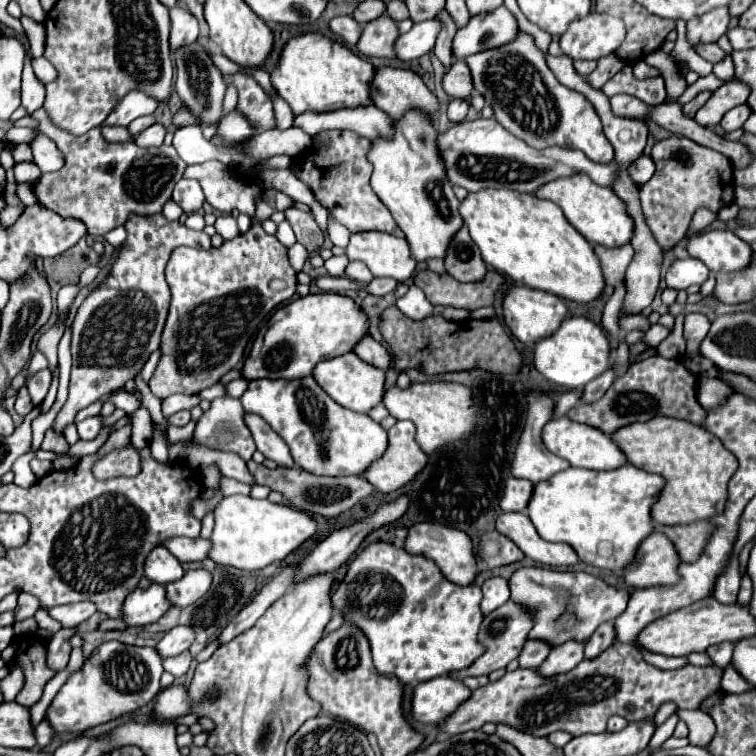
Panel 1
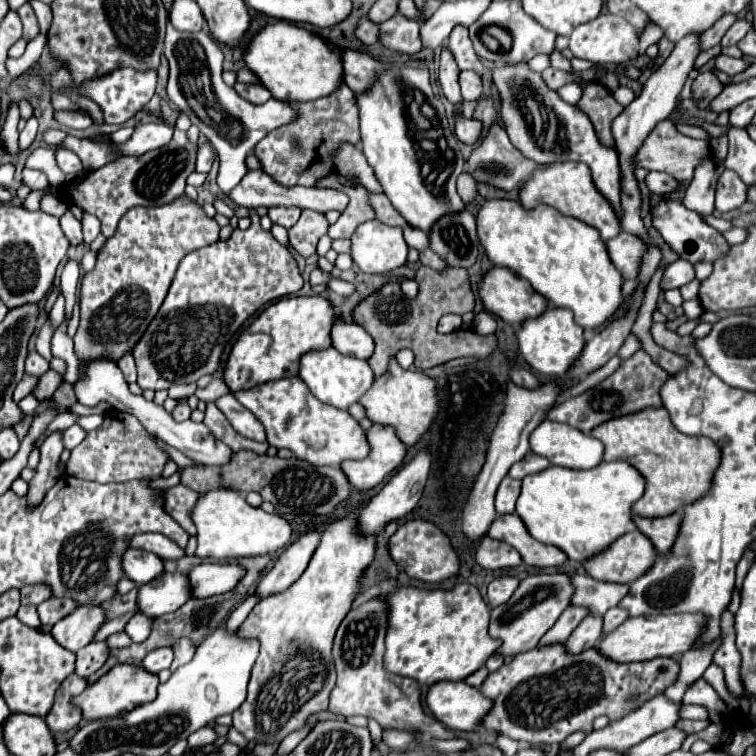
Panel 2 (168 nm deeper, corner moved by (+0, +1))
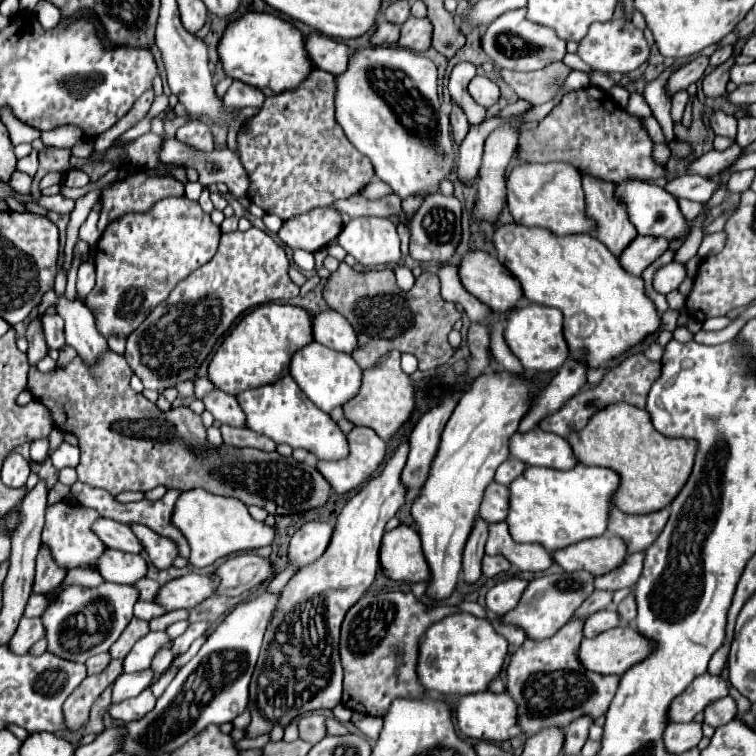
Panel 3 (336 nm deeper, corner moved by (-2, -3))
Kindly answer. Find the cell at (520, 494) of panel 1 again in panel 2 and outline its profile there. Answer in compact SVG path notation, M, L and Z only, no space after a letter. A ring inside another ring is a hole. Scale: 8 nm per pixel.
M506 476L496 492L496 512L498 514L512 514L518 494L520 494L520 480L512 480Z

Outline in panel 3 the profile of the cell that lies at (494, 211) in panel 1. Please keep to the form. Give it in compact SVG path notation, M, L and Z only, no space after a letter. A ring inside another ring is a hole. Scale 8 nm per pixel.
M512 222L494 230L492 244L500 264L522 284L530 302L562 310L570 358L598 368L658 330L660 314L644 294L642 278L628 274L598 238L590 234L558 236L546 228L528 228Z

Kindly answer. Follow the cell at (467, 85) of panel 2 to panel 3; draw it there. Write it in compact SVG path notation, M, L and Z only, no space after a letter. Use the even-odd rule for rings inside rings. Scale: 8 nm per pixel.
M476 74L470 84L468 84L468 92L470 96L484 108L490 108L492 104L498 102L500 98L500 88L490 80L486 78L484 74Z

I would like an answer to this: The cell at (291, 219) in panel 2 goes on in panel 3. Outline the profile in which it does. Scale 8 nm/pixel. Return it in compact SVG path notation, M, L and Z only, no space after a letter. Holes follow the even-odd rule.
M316 68L298 88L266 98L250 126L238 134L240 160L250 174L250 200L282 220L298 218L338 198L350 198L374 174L370 160L346 138L334 116L334 76Z

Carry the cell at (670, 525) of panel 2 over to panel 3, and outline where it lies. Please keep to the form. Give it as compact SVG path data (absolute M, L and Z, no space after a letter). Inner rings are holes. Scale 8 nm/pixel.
M612 508L608 534L624 538L630 552L646 552L660 536L668 518L670 518L670 508L658 510L658 514L646 514L646 516L622 514L618 508Z

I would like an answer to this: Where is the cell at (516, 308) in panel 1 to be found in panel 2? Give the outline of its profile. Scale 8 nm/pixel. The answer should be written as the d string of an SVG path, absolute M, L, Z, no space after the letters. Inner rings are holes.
M494 266L492 270L488 270L482 276L482 280L478 282L478 294L480 294L484 308L490 314L500 316L504 322L514 324L514 326L522 324L526 318L540 316L548 306L548 302L524 278L520 278L518 274L512 274L512 270L508 270L508 268L500 268L500 266Z

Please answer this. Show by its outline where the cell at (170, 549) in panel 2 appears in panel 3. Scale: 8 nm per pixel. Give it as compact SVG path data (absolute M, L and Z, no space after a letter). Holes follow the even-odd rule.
M100 518L94 524L94 530L102 538L102 542L106 542L108 548L122 550L122 552L132 552L132 554L144 554L146 552L142 542L136 538L136 534L126 524Z

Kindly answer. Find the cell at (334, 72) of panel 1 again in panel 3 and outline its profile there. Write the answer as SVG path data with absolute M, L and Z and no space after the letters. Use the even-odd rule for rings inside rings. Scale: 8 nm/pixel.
M248 12L232 22L218 44L218 54L228 76L260 88L264 96L296 90L316 66L306 52L306 38L302 32L290 22L266 12Z

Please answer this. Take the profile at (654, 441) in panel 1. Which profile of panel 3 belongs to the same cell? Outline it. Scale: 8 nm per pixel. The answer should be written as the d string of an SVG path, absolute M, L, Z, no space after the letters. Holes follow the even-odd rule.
M618 402L600 410L584 430L568 436L578 460L586 466L604 466L620 474L622 484L614 496L614 506L626 514L652 514L674 502L686 486L698 452L696 440L668 438L650 420L648 410Z

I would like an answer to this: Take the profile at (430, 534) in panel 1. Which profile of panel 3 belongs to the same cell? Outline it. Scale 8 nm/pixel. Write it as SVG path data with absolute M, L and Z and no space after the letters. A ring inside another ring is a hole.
M400 524L382 538L380 564L384 576L402 582L430 580L430 566L422 552L422 540L416 528Z

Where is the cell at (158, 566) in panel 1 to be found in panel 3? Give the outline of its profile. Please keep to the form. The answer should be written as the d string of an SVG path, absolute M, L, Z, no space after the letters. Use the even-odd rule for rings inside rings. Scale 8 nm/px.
M106 550L106 554L102 554L102 562L98 564L98 572L104 576L106 582L134 586L138 580L146 578L148 564L144 556L126 554L120 550Z

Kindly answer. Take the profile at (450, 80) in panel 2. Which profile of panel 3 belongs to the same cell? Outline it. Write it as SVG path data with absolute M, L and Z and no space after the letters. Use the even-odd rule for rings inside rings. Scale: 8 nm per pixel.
M452 100L452 110L450 110L450 126L452 126L452 136L454 140L460 144L462 138L466 136L466 130L468 130L468 118L464 114L464 110L458 106L456 100Z

